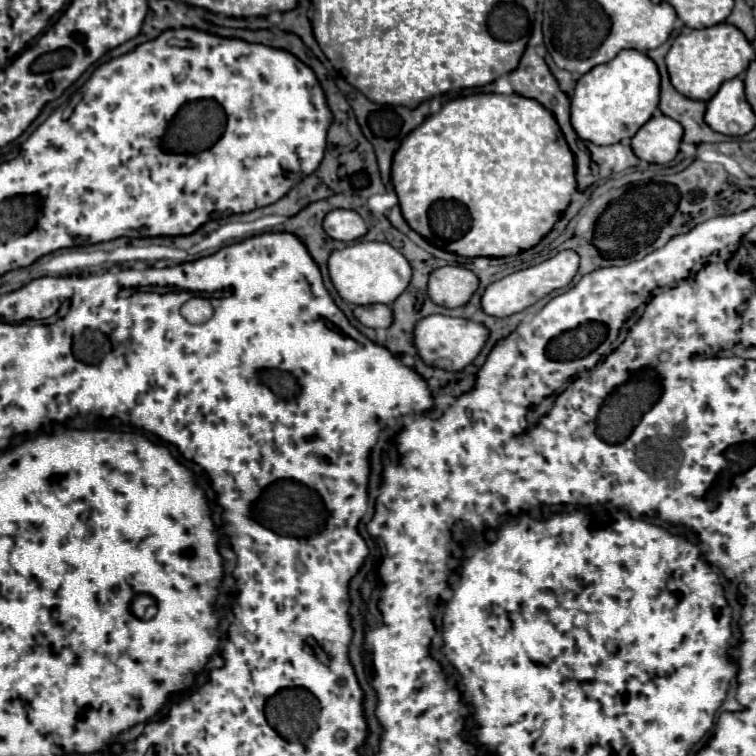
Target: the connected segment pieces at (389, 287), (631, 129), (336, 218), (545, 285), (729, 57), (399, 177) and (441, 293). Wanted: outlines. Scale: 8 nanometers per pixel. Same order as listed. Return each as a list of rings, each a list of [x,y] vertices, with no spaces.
[[[358,242],[346,246],[344,250],[334,250],[332,256],[328,258],[328,270],[330,270],[332,284],[336,286],[342,300],[352,304],[392,304],[408,288],[412,276],[412,268],[408,260],[386,242]]]
[[[622,50],[612,62],[594,66],[584,74],[574,90],[570,104],[570,120],[582,140],[596,146],[610,146],[624,138],[632,138],[644,126],[660,100],[660,74],[656,64],[638,50]]]
[[[332,210],[324,218],[324,232],[342,242],[354,242],[368,232],[366,222],[352,210]]]
[[[562,250],[558,252],[554,258],[542,262],[542,264],[536,264],[536,266],[530,266],[526,270],[518,270],[498,282],[492,282],[484,296],[482,296],[482,310],[490,316],[512,316],[516,312],[522,312],[524,308],[532,306],[534,302],[538,302],[540,298],[548,296],[550,292],[558,290],[558,288],[564,288],[572,282],[572,278],[576,276],[578,272],[578,262],[580,262],[580,256],[574,252],[574,250]]]
[[[726,22],[716,24],[712,28],[682,32],[674,40],[670,52],[666,54],[666,66],[668,74],[672,76],[674,88],[686,98],[704,102],[708,102],[718,92],[722,82],[744,72],[752,60],[754,60],[752,44],[736,26]]]
[[[472,94],[472,96],[466,96],[466,98],[450,100],[448,104],[442,106],[442,110],[438,114],[428,116],[414,132],[410,132],[410,136],[406,136],[406,140],[402,142],[402,146],[394,154],[392,184],[394,184],[394,190],[398,194],[400,208],[402,208],[402,214],[406,218],[406,222],[410,224],[412,230],[416,230],[420,236],[424,236],[432,246],[436,246],[436,248],[440,246],[440,248],[444,248],[448,252],[454,252],[458,256],[464,256],[464,258],[476,258],[476,256],[500,258],[500,256],[512,256],[512,254],[518,254],[522,250],[528,250],[528,248],[536,246],[552,230],[552,226],[558,222],[558,218],[564,214],[564,210],[570,204],[570,196],[576,190],[574,156],[572,156],[572,152],[570,152],[570,148],[564,140],[564,134],[560,132],[556,120],[554,120],[554,116],[546,108],[542,108],[542,104],[538,104],[536,100],[530,100],[530,98],[524,98],[524,96],[518,96],[518,94],[510,94],[510,96],[504,96],[504,94]]]
[[[444,266],[430,274],[428,292],[434,304],[444,308],[464,306],[478,290],[478,276],[462,266]]]

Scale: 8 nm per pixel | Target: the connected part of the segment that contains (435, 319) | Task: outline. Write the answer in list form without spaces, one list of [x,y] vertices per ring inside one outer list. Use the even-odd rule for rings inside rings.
[[[426,316],[426,320],[418,322],[418,328],[414,330],[414,344],[418,344],[418,352],[422,360],[430,366],[442,368],[442,370],[464,370],[472,360],[480,354],[484,348],[490,332],[484,324],[466,320],[466,318],[452,318],[452,316]]]

